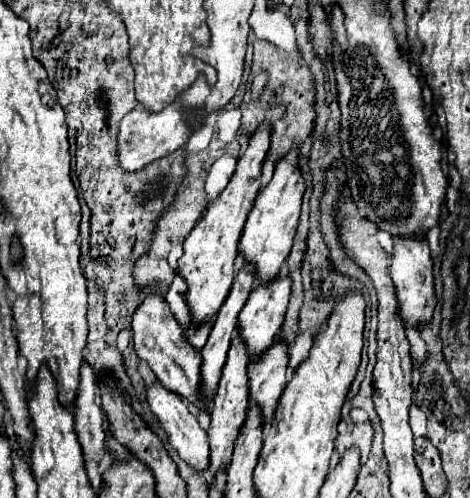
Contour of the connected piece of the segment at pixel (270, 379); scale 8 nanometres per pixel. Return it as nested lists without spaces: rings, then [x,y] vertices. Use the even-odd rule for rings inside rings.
[[[276,343],[258,361],[248,365],[250,379],[250,403],[256,403],[262,411],[264,423],[270,423],[278,399],[286,387],[288,349],[284,343]]]

